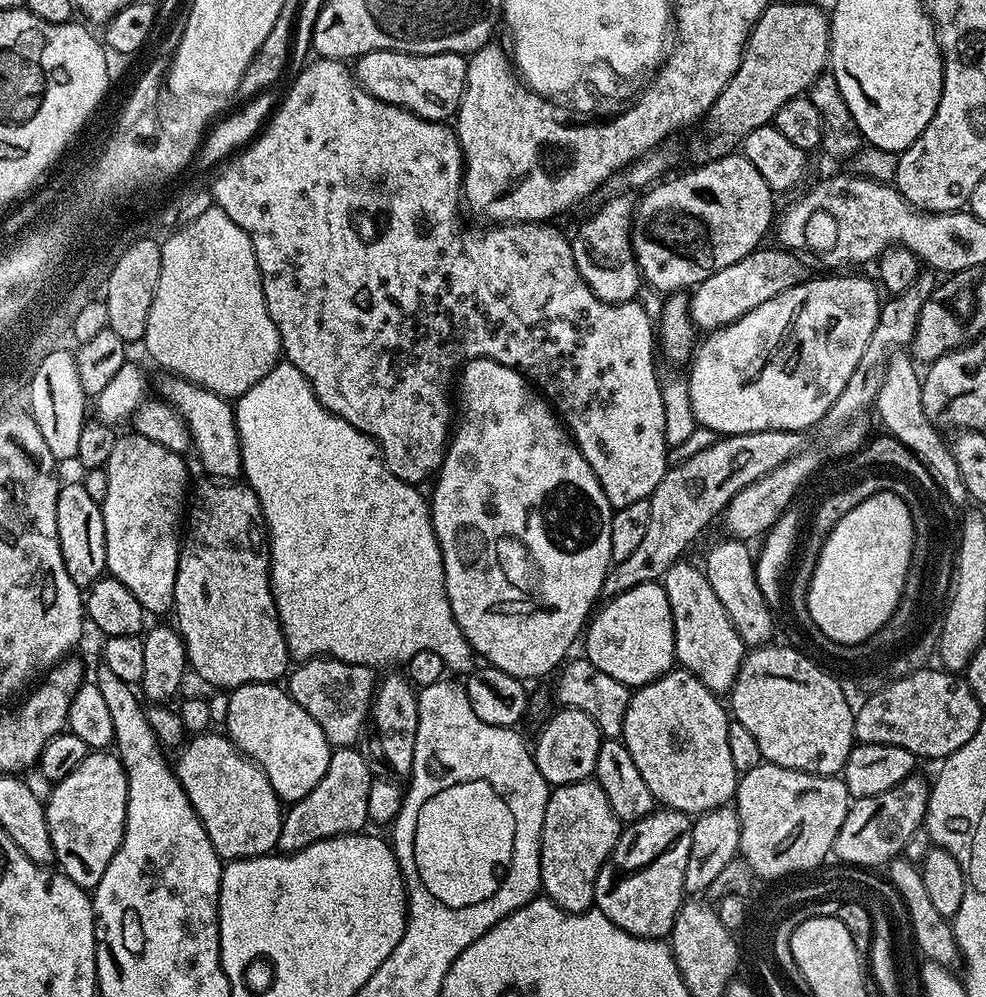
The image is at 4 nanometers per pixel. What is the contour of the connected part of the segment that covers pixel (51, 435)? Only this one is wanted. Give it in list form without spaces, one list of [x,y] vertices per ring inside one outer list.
[[[67,347],[47,355],[34,374],[26,396],[32,399],[30,415],[38,430],[42,430],[42,438],[46,446],[50,446],[50,454],[54,454],[58,462],[75,461],[78,454],[78,438],[82,435],[82,426],[86,422],[86,397],[82,390],[82,382],[78,378],[75,355]]]

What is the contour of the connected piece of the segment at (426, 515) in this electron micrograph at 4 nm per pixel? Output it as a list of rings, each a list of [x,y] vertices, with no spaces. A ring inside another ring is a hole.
[[[278,362],[270,370],[270,374],[266,374],[266,378],[262,378],[262,382],[254,382],[254,386],[250,386],[250,390],[246,390],[246,394],[242,394],[234,404],[236,413],[236,429],[238,430],[238,438],[240,439],[240,457],[242,458],[242,476],[248,487],[254,490],[254,494],[260,499],[262,506],[262,514],[264,515],[264,526],[268,529],[268,557],[270,558],[270,578],[272,579],[272,597],[276,603],[278,610],[278,618],[280,625],[284,631],[286,638],[286,646],[288,647],[289,657],[293,661],[303,662],[305,660],[315,660],[317,658],[331,658],[333,660],[341,660],[342,662],[350,662],[351,664],[361,664],[373,670],[379,668],[388,668],[391,664],[407,665],[410,658],[414,658],[414,654],[419,654],[421,650],[434,650],[434,654],[442,657],[445,669],[452,674],[460,674],[456,672],[464,672],[468,674],[477,667],[478,657],[473,652],[470,642],[466,638],[466,634],[462,634],[462,630],[458,626],[458,622],[454,618],[454,610],[450,610],[450,598],[446,594],[446,578],[444,577],[444,563],[442,562],[442,550],[438,544],[438,538],[434,532],[432,525],[432,509],[429,501],[420,493],[421,489],[414,484],[407,484],[402,478],[398,478],[389,470],[384,462],[384,455],[380,452],[380,445],[375,440],[371,440],[366,434],[362,434],[362,430],[358,430],[354,426],[350,426],[350,422],[346,422],[342,418],[338,418],[338,414],[334,414],[330,410],[326,410],[314,390],[310,386],[310,382],[302,374],[302,370],[298,370],[298,366],[287,362]]]

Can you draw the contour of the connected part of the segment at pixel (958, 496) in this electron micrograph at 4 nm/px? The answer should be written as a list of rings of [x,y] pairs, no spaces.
[[[902,356],[893,357],[884,376],[884,383],[879,388],[874,403],[874,412],[880,415],[884,423],[883,431],[889,436],[898,438],[902,446],[906,446],[926,466],[926,470],[934,478],[939,491],[943,493],[952,504],[961,506],[969,503],[970,497],[966,486],[962,482],[962,474],[958,474],[958,462],[954,462],[954,454],[949,441],[942,437],[941,429],[930,422],[926,410],[922,406],[922,380],[919,371],[916,372],[915,363],[908,363]]]

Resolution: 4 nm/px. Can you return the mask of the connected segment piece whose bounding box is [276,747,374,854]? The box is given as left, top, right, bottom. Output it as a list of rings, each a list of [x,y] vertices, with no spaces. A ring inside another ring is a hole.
[[[339,748],[333,751],[330,766],[322,774],[322,782],[306,794],[306,798],[295,801],[292,808],[283,813],[284,821],[278,834],[276,848],[281,853],[301,852],[314,842],[329,840],[335,836],[360,834],[365,831],[364,824],[369,823],[367,802],[370,799],[370,786],[373,774],[366,762],[363,751],[356,748]]]

